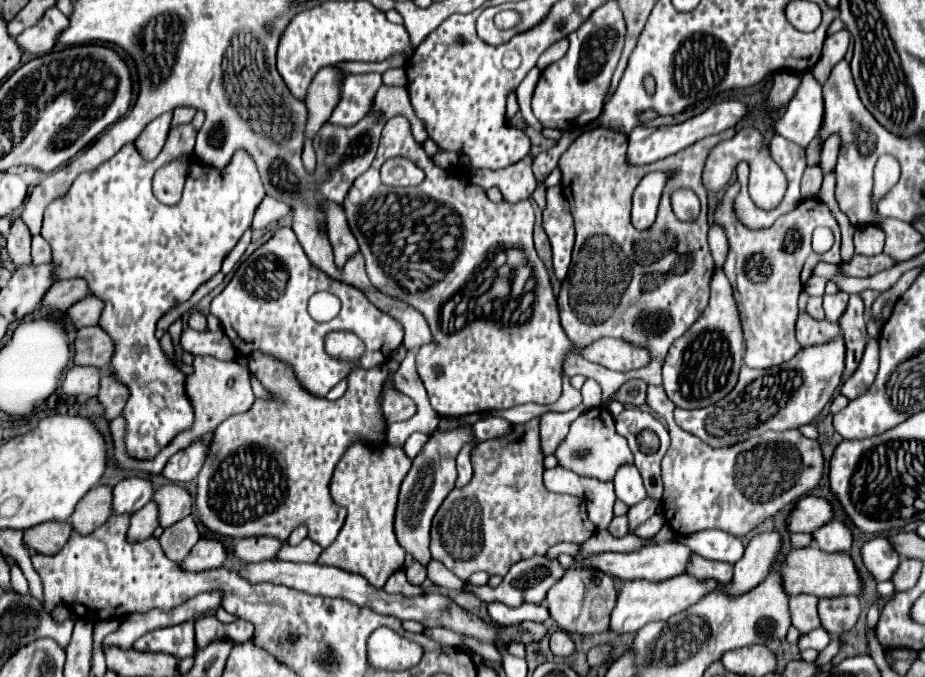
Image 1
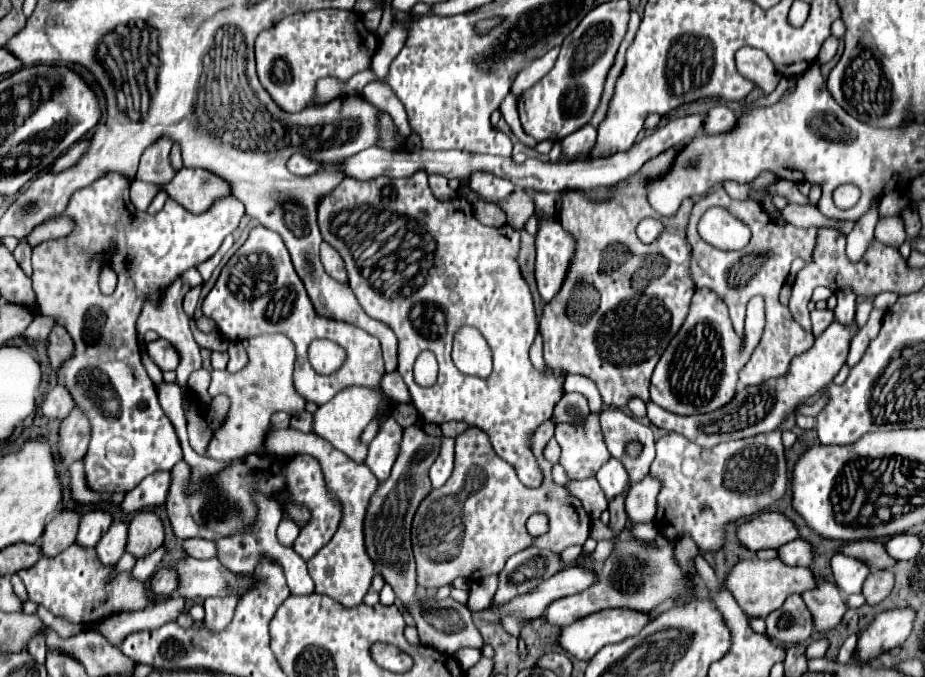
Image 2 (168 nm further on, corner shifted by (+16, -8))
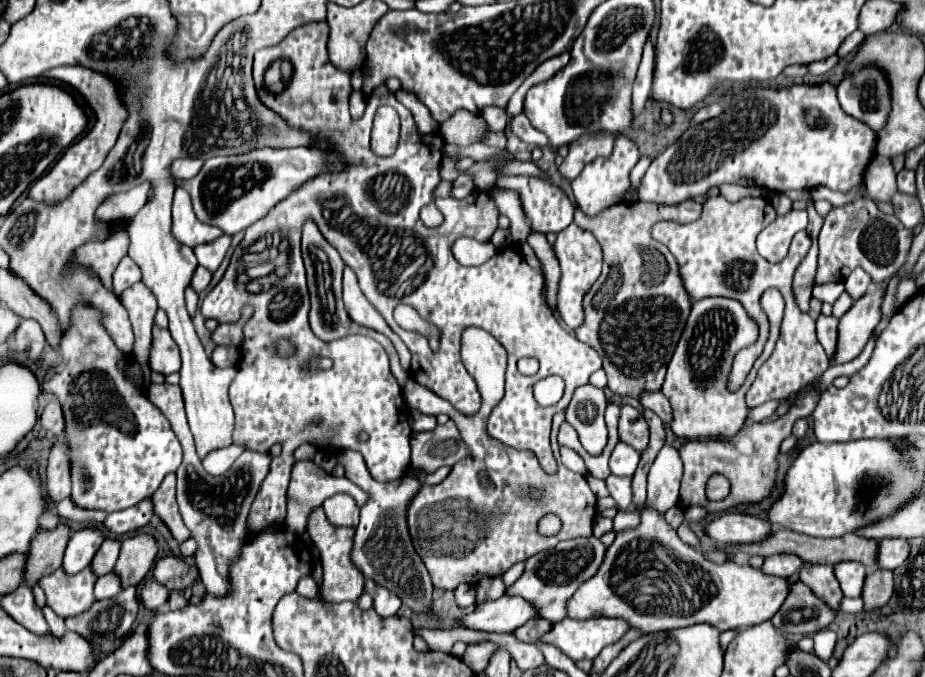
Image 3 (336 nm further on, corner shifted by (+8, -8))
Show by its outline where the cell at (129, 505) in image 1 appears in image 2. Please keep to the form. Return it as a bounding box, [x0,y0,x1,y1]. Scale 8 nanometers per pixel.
[76,509,112,547]

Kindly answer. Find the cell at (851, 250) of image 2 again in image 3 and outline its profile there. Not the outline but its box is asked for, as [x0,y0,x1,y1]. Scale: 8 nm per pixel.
[864,155,896,201]

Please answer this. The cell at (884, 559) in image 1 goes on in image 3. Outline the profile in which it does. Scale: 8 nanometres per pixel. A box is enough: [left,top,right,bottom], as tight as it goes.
[834,561,866,597]

